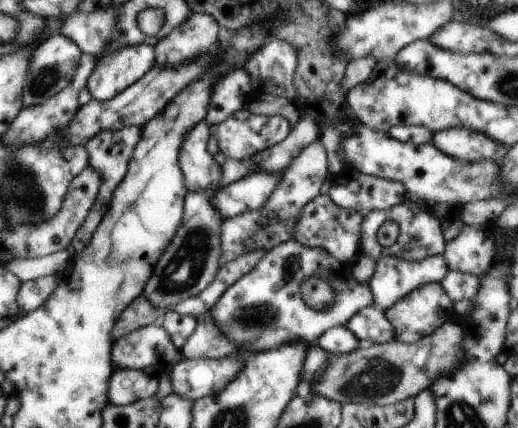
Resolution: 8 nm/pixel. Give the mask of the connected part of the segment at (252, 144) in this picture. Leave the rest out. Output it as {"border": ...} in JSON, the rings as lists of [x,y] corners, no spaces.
{"border":[[[244,107],[242,110],[232,113],[222,123],[216,125],[212,135],[218,142],[220,152],[227,159],[244,160],[281,143],[290,133],[289,122],[284,117],[278,115],[273,117],[254,115],[254,113],[249,113],[246,107]]]}

